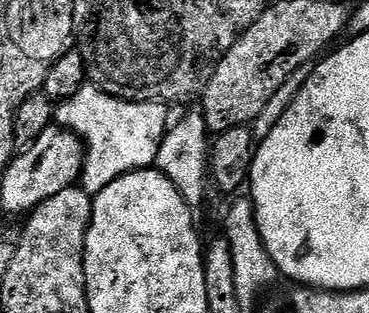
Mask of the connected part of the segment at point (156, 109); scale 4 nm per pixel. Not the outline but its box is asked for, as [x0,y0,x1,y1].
[57,89,169,196]

